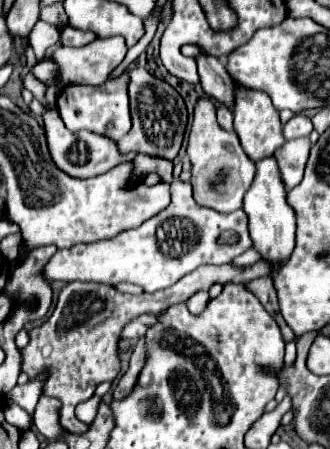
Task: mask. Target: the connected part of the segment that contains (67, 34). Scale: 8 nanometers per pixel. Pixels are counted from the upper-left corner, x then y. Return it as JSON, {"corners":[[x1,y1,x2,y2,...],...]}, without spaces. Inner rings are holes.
{"corners":[[66,27,60,35,60,43,62,45,70,45,70,47,82,47,82,45,88,45,92,43,96,37,92,35,92,31,80,31,80,29,74,29,74,27]]}

